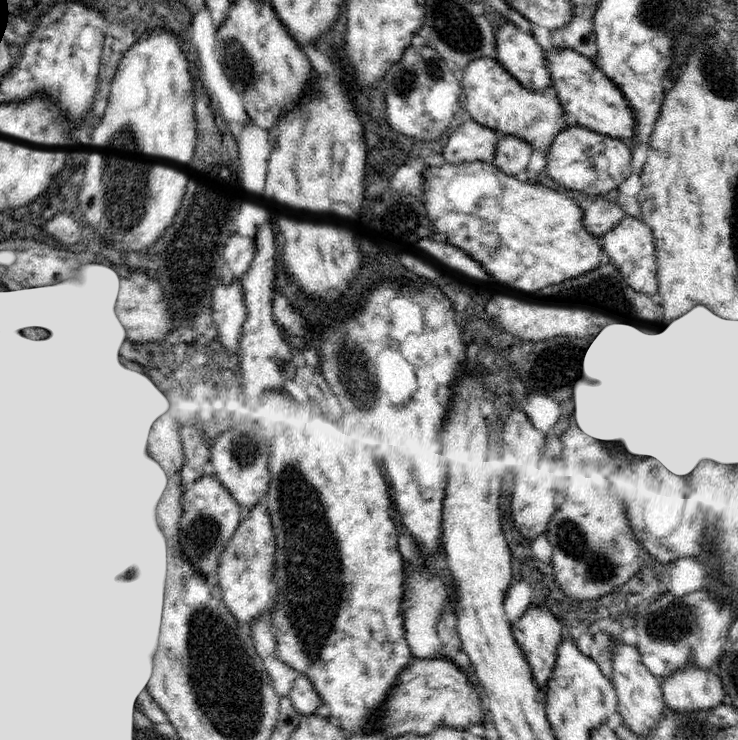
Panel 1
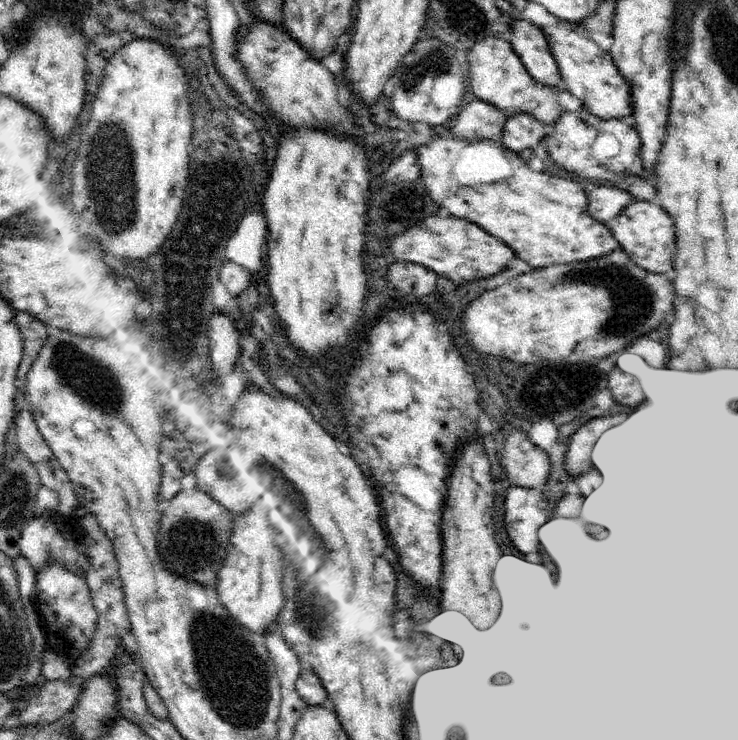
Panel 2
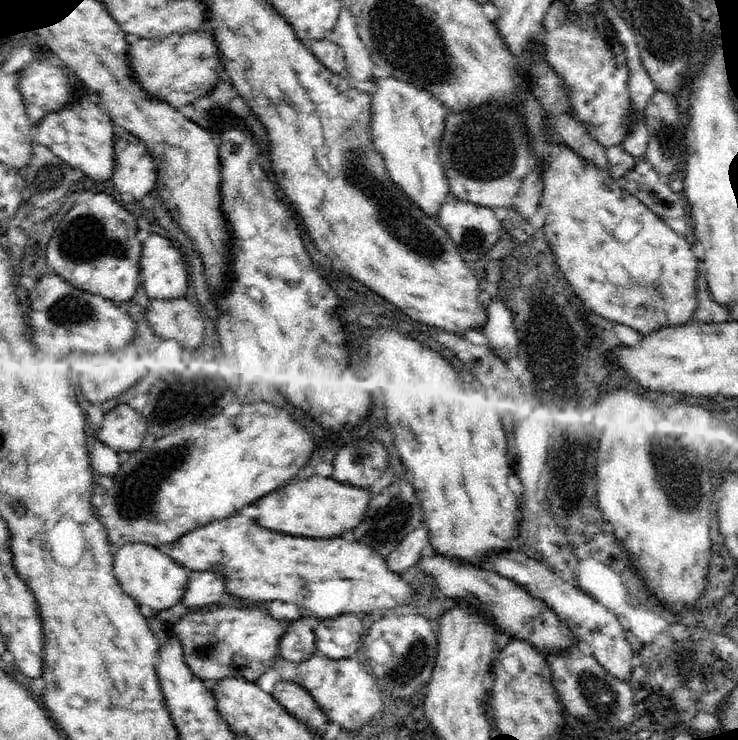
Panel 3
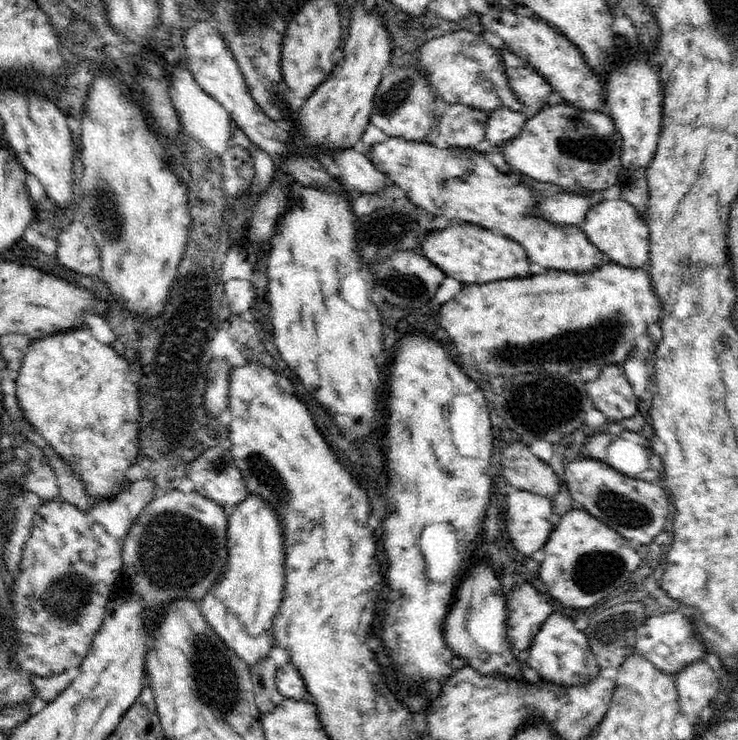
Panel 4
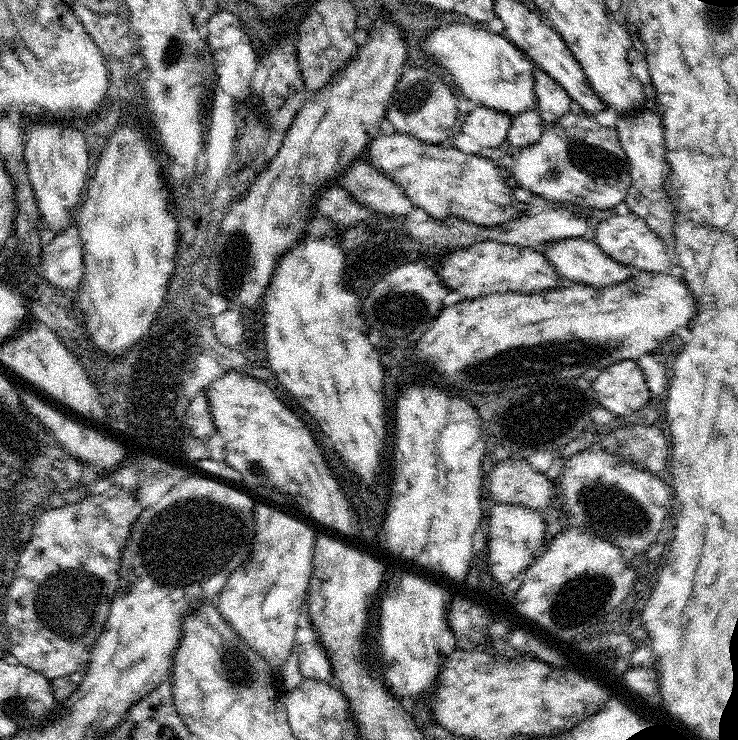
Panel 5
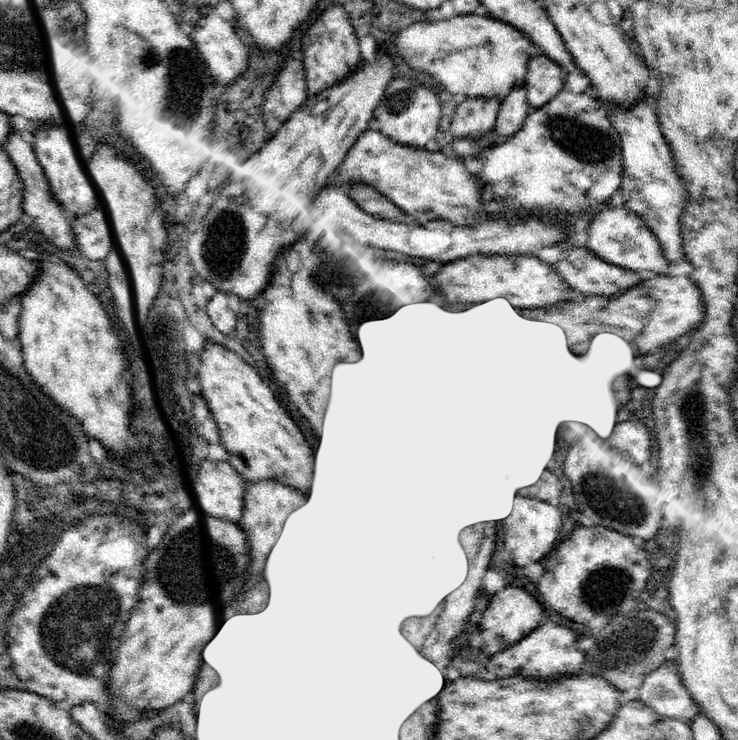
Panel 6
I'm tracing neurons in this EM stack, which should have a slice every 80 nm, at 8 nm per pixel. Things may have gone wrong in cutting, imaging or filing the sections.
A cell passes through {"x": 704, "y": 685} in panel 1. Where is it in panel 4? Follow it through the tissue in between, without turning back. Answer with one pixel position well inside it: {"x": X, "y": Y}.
{"x": 697, "y": 685}

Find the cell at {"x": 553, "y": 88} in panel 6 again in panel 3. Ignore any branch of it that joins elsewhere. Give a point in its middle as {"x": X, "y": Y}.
{"x": 293, "y": 698}

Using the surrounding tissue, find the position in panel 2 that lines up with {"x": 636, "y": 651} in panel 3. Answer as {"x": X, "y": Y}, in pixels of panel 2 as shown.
{"x": 199, "y": 22}

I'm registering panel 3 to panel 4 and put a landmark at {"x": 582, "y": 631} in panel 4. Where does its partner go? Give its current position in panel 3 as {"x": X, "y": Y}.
{"x": 78, "y": 170}

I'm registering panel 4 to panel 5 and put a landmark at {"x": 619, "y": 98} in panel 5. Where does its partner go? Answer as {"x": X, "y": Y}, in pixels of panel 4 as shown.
{"x": 617, "y": 80}

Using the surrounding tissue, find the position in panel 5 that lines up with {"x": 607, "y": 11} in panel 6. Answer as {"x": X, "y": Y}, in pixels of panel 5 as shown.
{"x": 620, "y": 47}

